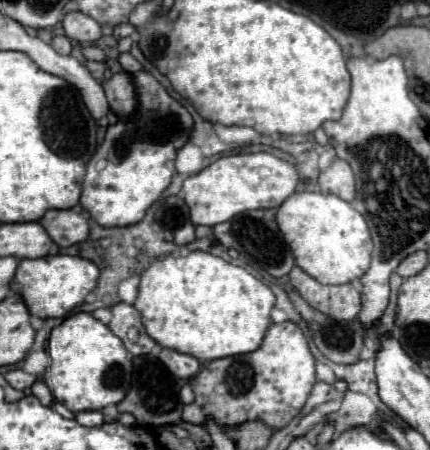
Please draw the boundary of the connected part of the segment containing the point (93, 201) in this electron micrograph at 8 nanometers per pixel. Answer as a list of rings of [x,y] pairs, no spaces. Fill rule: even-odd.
[[[141,70],[133,74],[137,86],[139,108],[131,120],[119,120],[115,126],[107,128],[103,144],[97,148],[93,158],[87,162],[87,176],[81,192],[81,208],[89,212],[89,216],[103,228],[129,226],[143,220],[147,208],[161,196],[161,192],[169,186],[171,176],[175,174],[175,154],[177,148],[185,146],[193,128],[193,118],[185,106],[181,106],[175,98],[167,94],[167,90],[159,84],[155,76]]]

